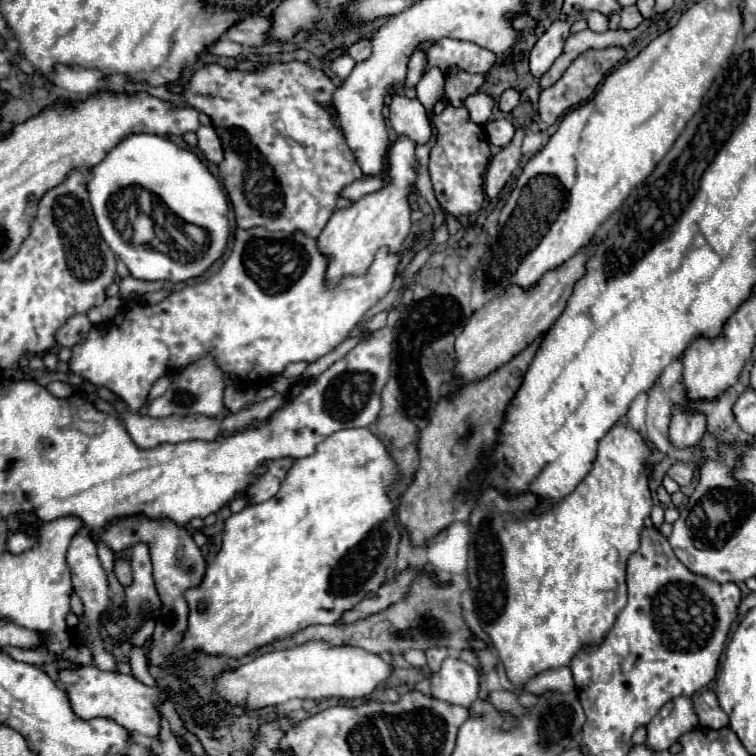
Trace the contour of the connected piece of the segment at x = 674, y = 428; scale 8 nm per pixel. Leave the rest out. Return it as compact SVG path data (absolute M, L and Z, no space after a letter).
M676 408L670 422L670 442L676 448L692 448L706 432L706 420L702 414L694 414L686 408Z

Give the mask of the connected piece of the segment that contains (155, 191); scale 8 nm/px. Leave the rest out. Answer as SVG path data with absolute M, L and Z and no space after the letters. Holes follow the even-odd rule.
M132 134L130 138L124 138L98 166L92 168L88 192L102 238L134 278L170 280L178 284L202 276L218 258L224 256L230 238L228 198L224 186L212 176L198 154L176 146L164 136ZM132 204L156 220L156 236L148 244L134 246L124 238L124 220ZM186 224L202 226L206 240L202 244L200 240L194 240L194 236L186 232Z

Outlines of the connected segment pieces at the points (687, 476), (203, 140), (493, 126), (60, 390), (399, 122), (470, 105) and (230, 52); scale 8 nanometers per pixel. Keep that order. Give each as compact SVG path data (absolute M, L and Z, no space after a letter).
M676 463L670 467L667 475L675 480L681 487L691 483L695 471L694 463Z
M200 126L196 130L196 136L198 136L198 148L202 150L202 154L206 156L206 160L214 162L214 164L220 164L222 158L224 158L224 150L222 150L222 144L220 144L220 138L214 130L214 126Z
M492 120L486 126L488 142L494 146L506 146L514 136L514 126L510 120Z
M56 380L56 382L50 382L46 388L48 388L48 392L54 394L56 398L68 398L68 396L74 394L74 388L72 388L70 384L66 384L66 382L58 382L58 380Z
M392 96L390 124L400 134L416 144L426 144L432 138L432 126L424 106L406 96Z
M474 94L474 96L468 96L468 98L466 98L464 106L470 110L472 122L476 122L476 124L482 126L482 124L488 122L494 102L492 102L492 98L488 98L486 94Z
M222 38L214 46L210 46L210 52L220 54L220 56L240 56L242 54L242 46L238 46L238 42L230 42L230 40Z

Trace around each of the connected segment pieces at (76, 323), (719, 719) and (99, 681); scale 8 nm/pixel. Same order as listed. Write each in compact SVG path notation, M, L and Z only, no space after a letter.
M76 314L76 316L72 316L72 318L56 332L56 342L58 342L60 346L74 348L76 344L80 344L80 342L86 340L90 328L92 328L92 324L90 324L88 316Z
M712 690L695 693L691 699L700 726L712 728L712 730L720 730L728 726L728 718L724 710L718 706L718 698Z
M78 666L66 668L58 672L58 682L64 684L68 694L70 706L74 714L82 720L92 718L110 718L124 726L130 732L138 732L144 736L156 736L160 732L160 716L158 716L158 690L148 688L138 682L134 676L116 674L116 672L102 672L94 666Z

